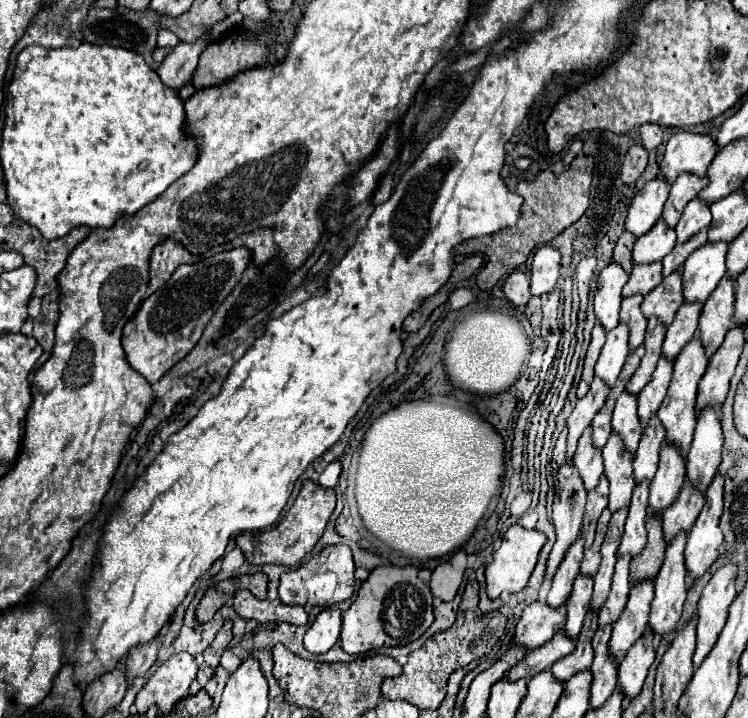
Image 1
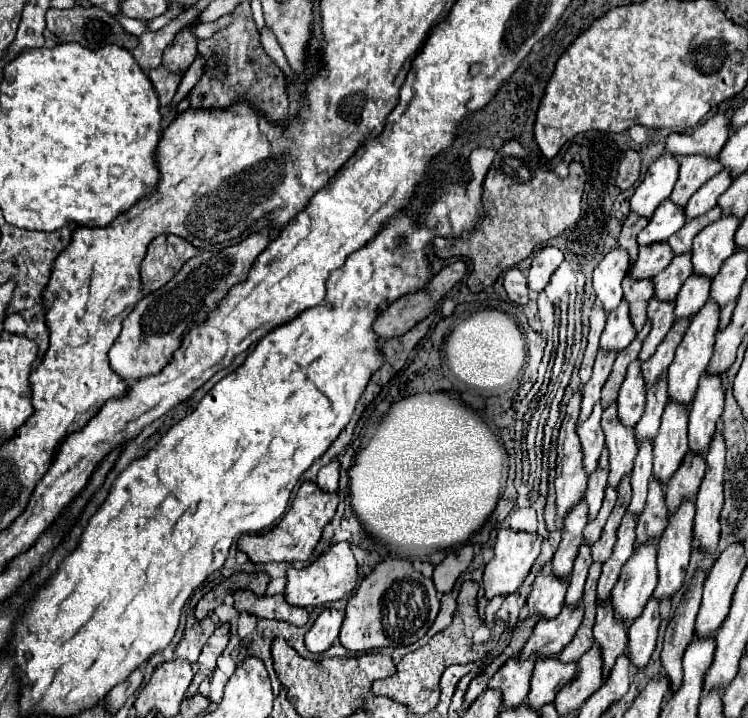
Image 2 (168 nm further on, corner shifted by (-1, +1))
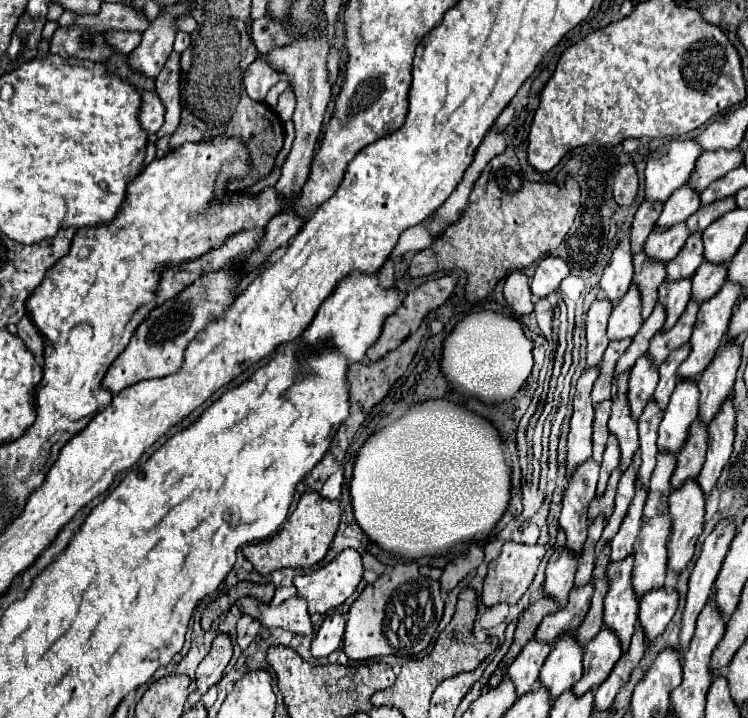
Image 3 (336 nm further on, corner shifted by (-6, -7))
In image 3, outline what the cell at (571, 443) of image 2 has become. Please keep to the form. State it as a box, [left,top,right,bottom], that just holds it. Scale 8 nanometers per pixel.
[568,366,598,472]

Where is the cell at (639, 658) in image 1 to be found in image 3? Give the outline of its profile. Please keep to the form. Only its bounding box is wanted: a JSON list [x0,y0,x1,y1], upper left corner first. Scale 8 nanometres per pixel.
[640,588,678,640]

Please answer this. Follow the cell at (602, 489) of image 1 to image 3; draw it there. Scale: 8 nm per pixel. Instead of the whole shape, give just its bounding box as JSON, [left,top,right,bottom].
[596,434,620,496]

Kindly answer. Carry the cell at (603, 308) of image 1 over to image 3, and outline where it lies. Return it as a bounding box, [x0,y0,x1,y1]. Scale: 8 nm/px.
[600,238,634,302]

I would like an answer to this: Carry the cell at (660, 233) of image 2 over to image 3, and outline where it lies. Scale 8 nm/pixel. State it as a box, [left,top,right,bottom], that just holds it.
[658,184,700,226]

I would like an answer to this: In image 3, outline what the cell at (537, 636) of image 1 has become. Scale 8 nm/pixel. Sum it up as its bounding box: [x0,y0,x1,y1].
[544,528,578,608]

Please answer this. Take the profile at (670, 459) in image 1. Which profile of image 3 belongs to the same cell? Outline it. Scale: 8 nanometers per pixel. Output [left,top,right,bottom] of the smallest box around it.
[658,378,698,454]

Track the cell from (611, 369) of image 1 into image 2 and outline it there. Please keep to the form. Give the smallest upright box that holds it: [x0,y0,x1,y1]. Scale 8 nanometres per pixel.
[601,300,635,352]

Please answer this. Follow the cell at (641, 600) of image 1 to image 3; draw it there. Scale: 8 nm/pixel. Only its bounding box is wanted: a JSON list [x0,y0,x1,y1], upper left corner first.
[632,514,672,596]

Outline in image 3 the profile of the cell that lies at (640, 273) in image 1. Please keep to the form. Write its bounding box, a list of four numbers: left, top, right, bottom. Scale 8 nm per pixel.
[644,224,690,264]

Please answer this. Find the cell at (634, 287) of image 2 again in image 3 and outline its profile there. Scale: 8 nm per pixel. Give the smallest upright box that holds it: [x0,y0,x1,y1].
[634,250,666,318]

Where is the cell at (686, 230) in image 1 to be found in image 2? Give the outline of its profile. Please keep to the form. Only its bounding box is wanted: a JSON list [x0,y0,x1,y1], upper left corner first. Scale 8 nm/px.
[685,170,731,220]

